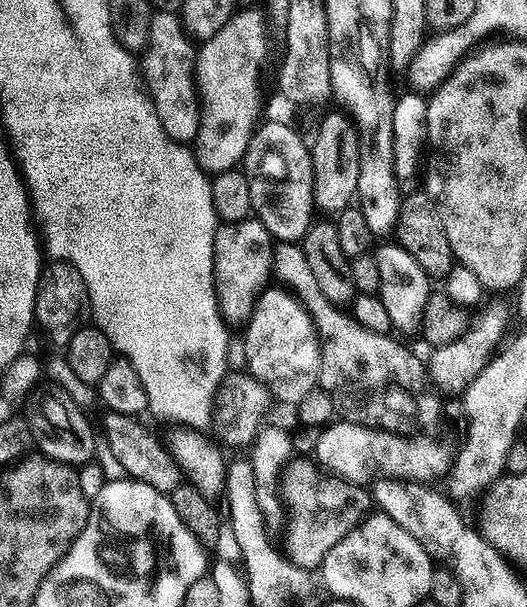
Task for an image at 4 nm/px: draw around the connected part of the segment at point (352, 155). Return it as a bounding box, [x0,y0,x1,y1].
[310,110,360,213]

